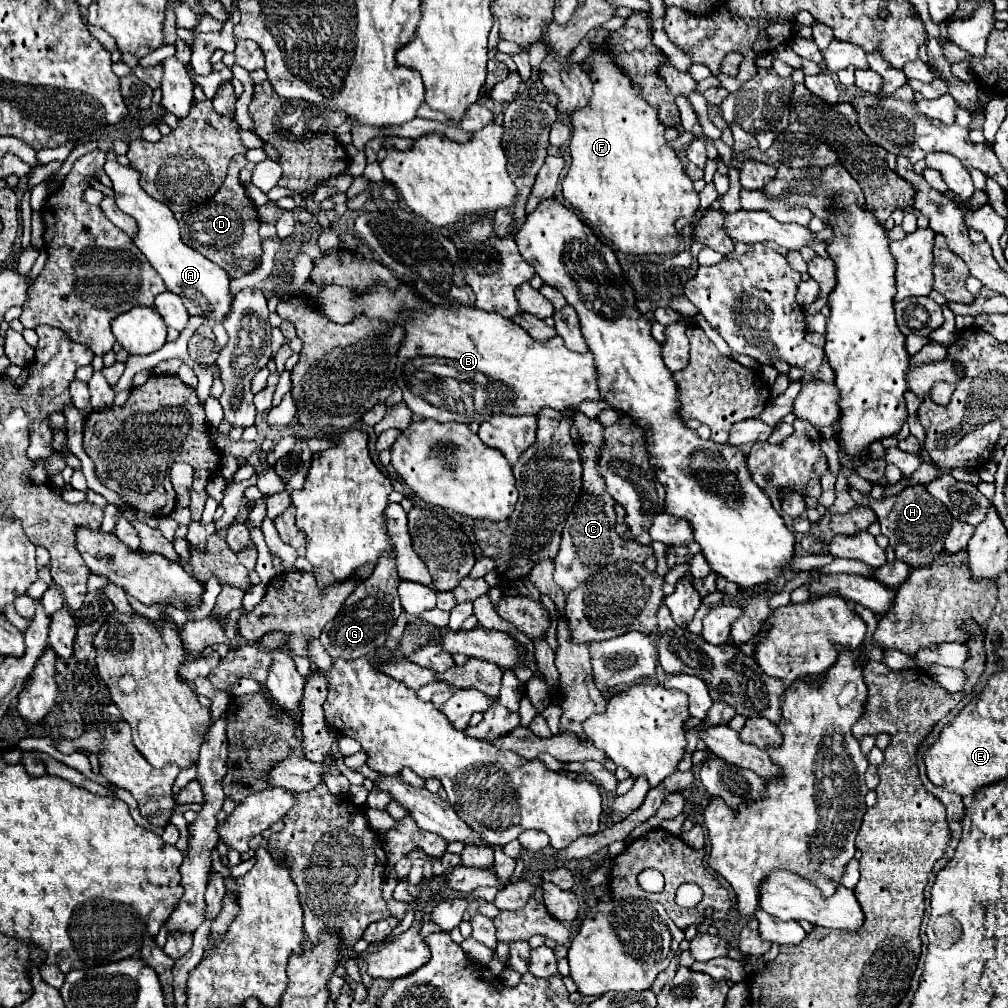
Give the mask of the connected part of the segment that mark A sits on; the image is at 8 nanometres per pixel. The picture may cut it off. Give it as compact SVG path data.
M105 162L105 172L113 182L115 192L115 204L125 214L133 216L139 224L139 234L133 240L135 246L147 256L149 264L157 270L157 274L163 278L169 292L183 298L183 304L187 306L191 316L201 316L207 322L223 322L233 304L231 288L229 288L229 276L227 272L217 266L215 262L201 256L197 250L191 250L181 242L179 226L169 210L167 204L151 198L141 186L139 186L139 174L133 172L129 166L121 166L119 162Z

